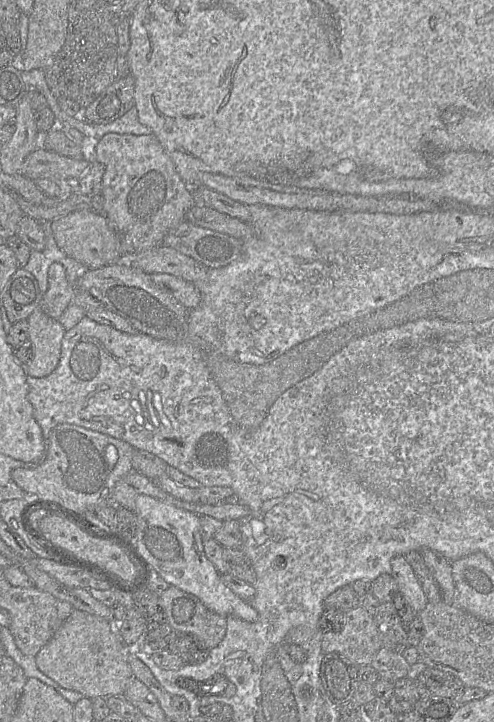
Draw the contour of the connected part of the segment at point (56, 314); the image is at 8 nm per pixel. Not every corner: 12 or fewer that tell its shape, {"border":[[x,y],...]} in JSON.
{"border":[[61,264],[48,269],[40,309],[59,319],[71,304],[86,312],[104,305],[66,278]]}

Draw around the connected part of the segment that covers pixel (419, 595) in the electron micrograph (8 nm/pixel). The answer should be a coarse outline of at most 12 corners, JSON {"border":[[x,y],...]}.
{"border":[[404,556],[392,559],[391,575],[416,613],[429,600]]}

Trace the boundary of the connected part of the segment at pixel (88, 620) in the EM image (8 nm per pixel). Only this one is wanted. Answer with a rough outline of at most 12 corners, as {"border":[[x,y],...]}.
{"border":[[74,610],[36,657],[61,687],[122,696],[130,649]]}

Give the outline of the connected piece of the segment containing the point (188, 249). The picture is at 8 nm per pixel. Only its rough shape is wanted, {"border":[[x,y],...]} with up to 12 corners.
{"border":[[187,221],[161,246],[208,268],[224,267],[243,241]]}

